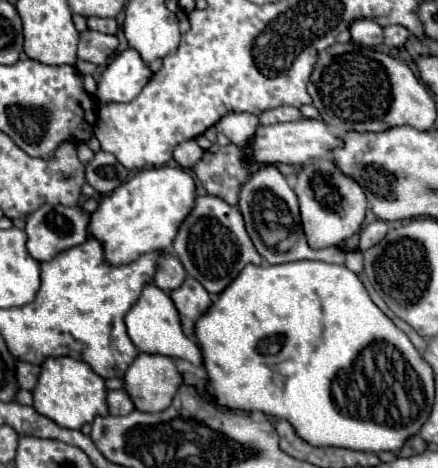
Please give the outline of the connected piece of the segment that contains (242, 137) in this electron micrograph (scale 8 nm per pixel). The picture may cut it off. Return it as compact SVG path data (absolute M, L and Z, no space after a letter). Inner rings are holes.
M230 112L216 124L216 130L222 132L232 144L238 144L240 148L246 148L248 140L252 138L254 130L258 128L258 124L260 124L258 116L254 116L254 114Z

